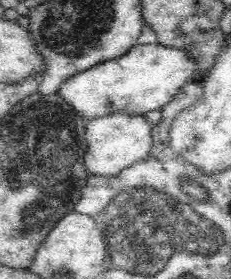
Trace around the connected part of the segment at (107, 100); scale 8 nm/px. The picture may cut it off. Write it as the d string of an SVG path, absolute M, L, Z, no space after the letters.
M156 42L136 44L128 54L68 77L55 93L69 103L86 127L90 119L116 111L117 114L143 115L158 110L174 98L186 82L193 80L193 68L193 59L184 50L174 50Z

